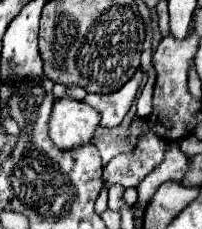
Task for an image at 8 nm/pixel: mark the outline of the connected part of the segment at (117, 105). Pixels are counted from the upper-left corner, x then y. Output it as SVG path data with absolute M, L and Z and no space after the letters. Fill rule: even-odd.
M136 69L132 79L122 89L110 93L110 95L86 95L84 103L94 107L102 115L104 127L116 127L126 117L136 93L142 85L142 75L144 75L142 69Z

